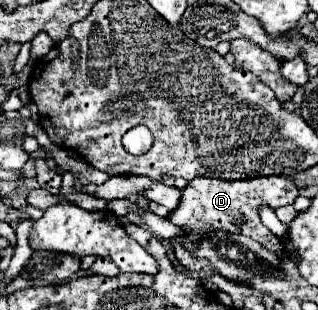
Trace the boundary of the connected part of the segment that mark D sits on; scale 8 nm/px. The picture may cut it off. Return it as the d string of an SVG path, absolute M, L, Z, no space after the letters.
M198 176L182 190L180 208L176 208L176 212L170 214L170 220L174 224L184 224L184 228L196 232L196 236L204 236L208 228L220 228L220 230L244 234L264 244L268 250L276 252L278 256L284 256L284 252L280 252L280 244L276 244L276 236L260 222L258 206L268 204L270 208L280 208L292 204L296 196L298 194L294 182L290 182L284 176L258 176L248 180L220 180L220 178Z

